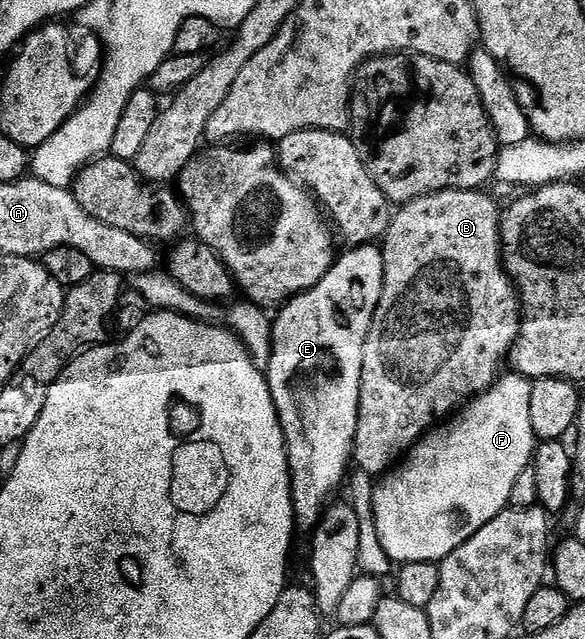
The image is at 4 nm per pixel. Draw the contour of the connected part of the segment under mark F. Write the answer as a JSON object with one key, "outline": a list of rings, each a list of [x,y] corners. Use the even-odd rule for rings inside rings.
{"outline":[[[515,372],[505,373],[485,394],[478,394],[459,412],[453,413],[443,424],[428,431],[406,455],[406,460],[388,471],[375,483],[374,520],[378,540],[393,563],[439,563],[454,548],[458,548],[478,528],[494,516],[509,509],[510,491],[522,468],[526,468],[536,453],[538,439],[530,424],[530,392],[532,382]]]}

